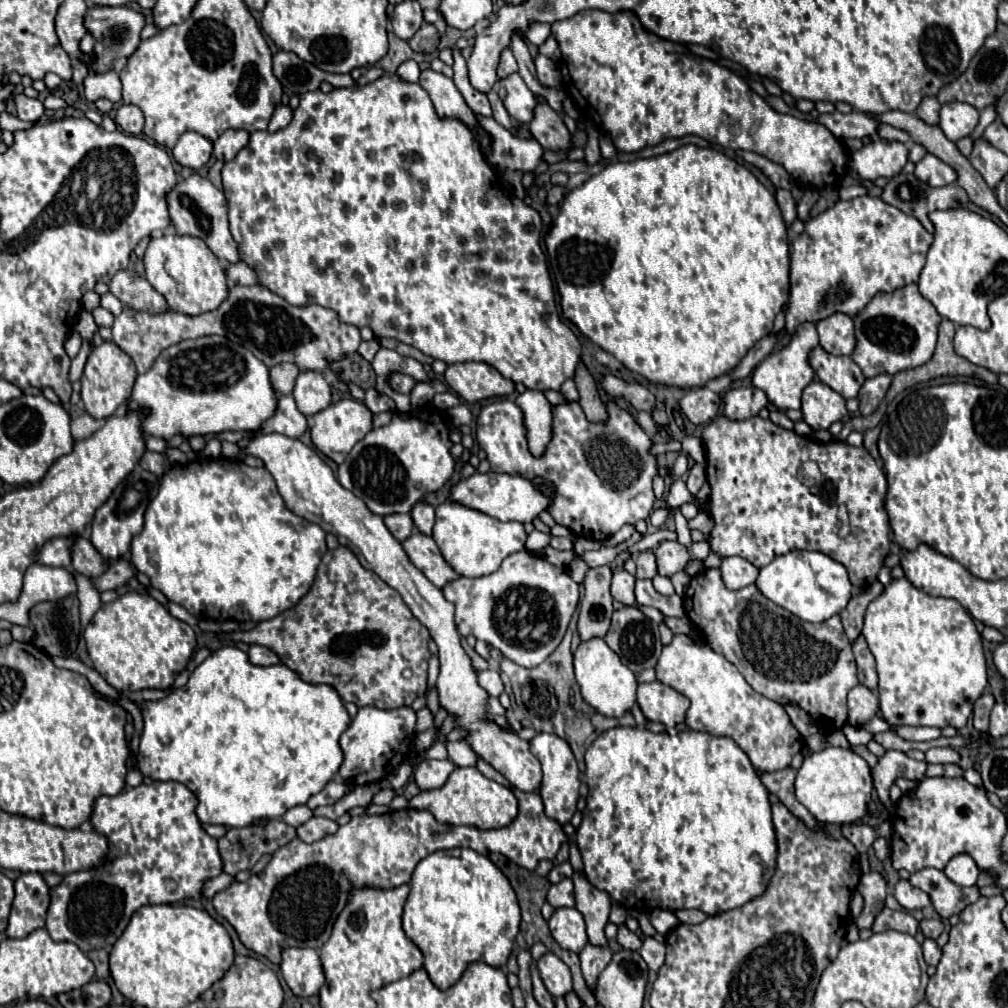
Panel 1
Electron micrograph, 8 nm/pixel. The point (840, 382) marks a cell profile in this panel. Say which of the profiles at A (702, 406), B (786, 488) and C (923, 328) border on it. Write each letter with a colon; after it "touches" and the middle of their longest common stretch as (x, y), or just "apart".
A: apart
B: apart
C: touches (858, 367)

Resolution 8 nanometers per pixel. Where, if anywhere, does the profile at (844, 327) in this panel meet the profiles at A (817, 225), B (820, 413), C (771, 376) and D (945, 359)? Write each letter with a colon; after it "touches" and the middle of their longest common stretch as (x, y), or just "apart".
A: touches (835, 313)
B: apart
C: touches (817, 335)
D: apart

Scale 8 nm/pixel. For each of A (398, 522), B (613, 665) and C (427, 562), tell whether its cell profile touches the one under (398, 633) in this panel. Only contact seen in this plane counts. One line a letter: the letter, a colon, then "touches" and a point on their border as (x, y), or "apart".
A: apart
B: apart
C: apart

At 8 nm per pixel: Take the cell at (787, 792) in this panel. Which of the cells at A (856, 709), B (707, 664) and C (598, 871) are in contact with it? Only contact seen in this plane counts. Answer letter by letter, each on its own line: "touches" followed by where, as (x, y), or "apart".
A: apart
B: touches (776, 770)
C: touches (763, 784)

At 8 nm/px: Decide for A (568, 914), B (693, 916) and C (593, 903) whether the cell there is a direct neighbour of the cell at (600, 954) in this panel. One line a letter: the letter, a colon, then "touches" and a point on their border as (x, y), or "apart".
A: touches (583, 947)
B: apart
C: touches (597, 945)

